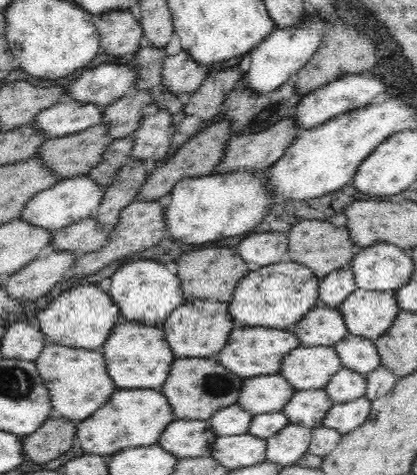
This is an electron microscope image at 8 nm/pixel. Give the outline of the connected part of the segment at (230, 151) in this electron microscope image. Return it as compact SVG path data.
M294 111L291 115L280 119L275 125L254 134L233 134L225 147L225 157L216 168L217 173L235 171L267 171L276 161L279 161L287 147L295 141L298 129L295 124Z

